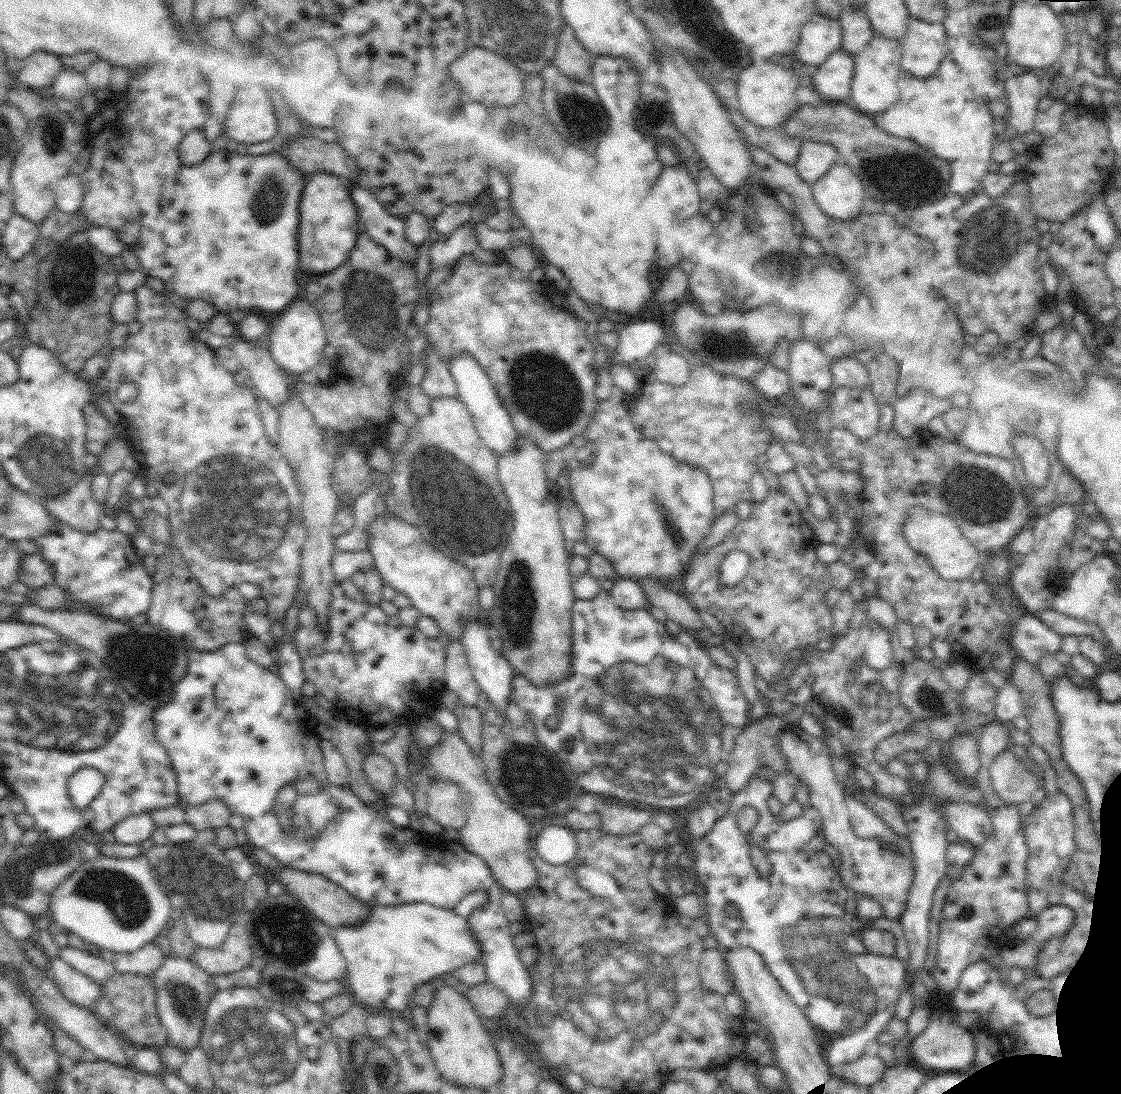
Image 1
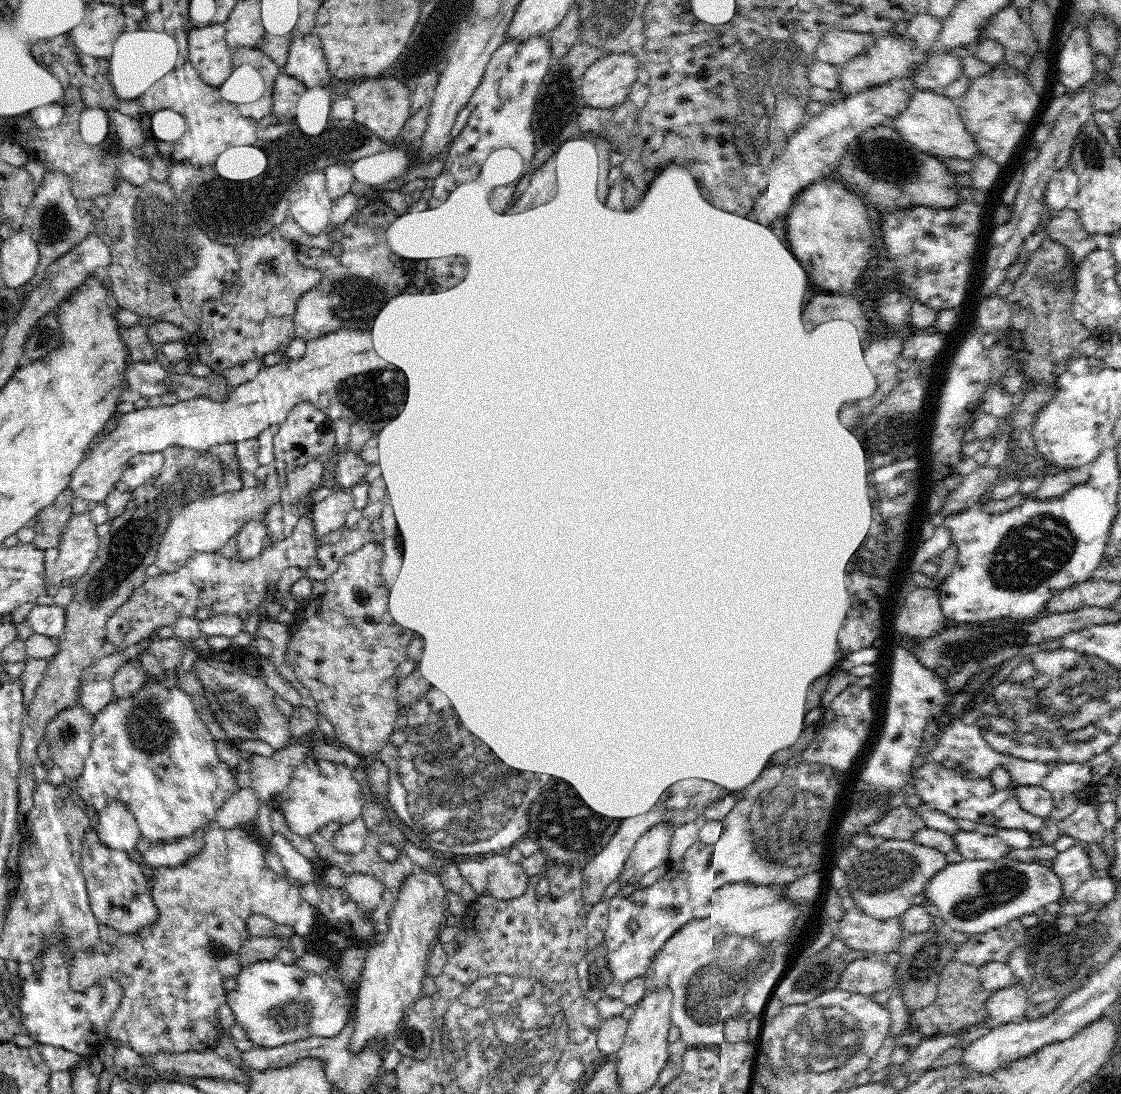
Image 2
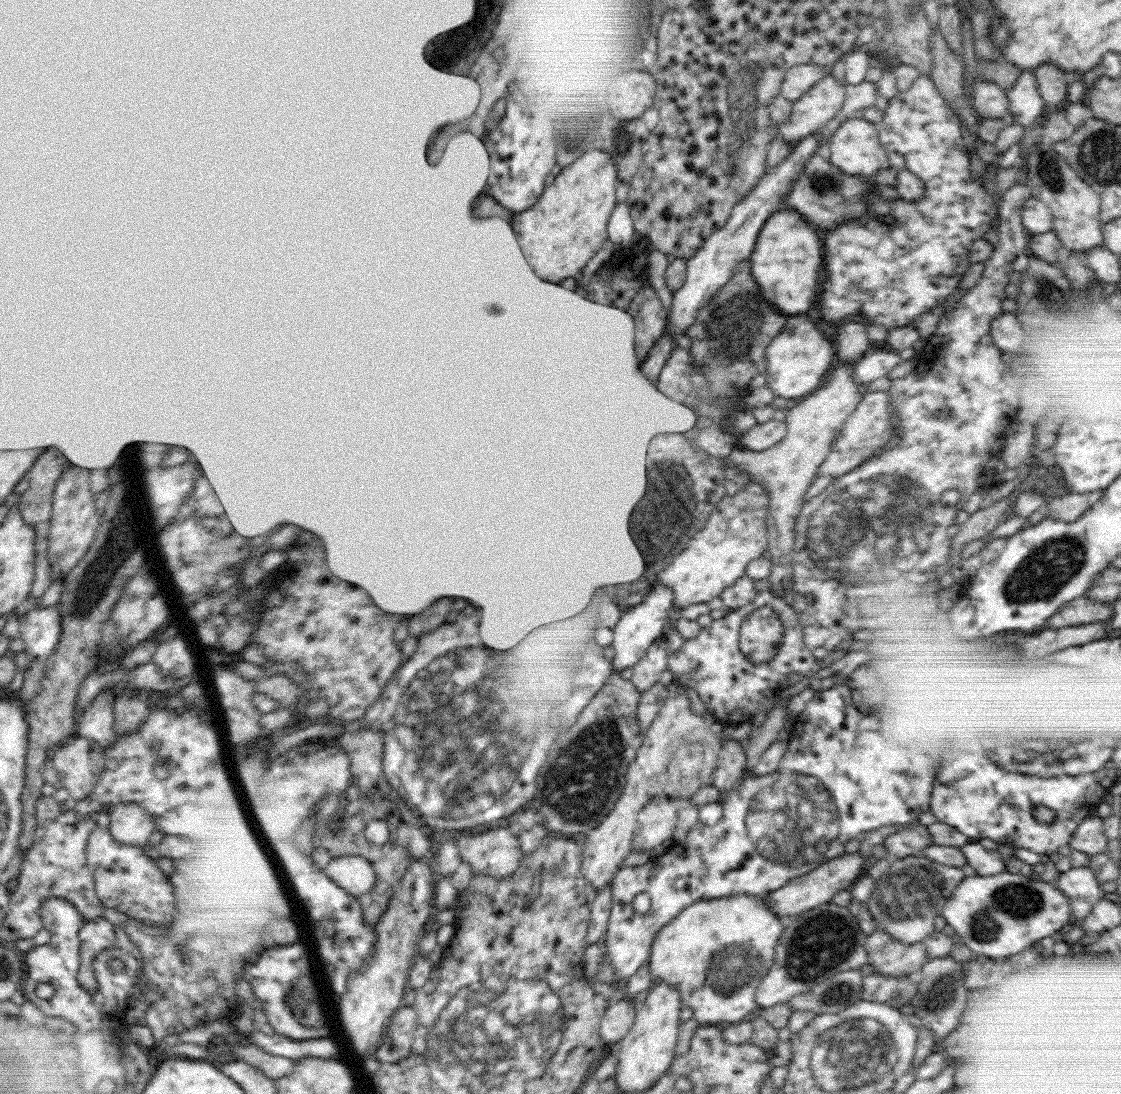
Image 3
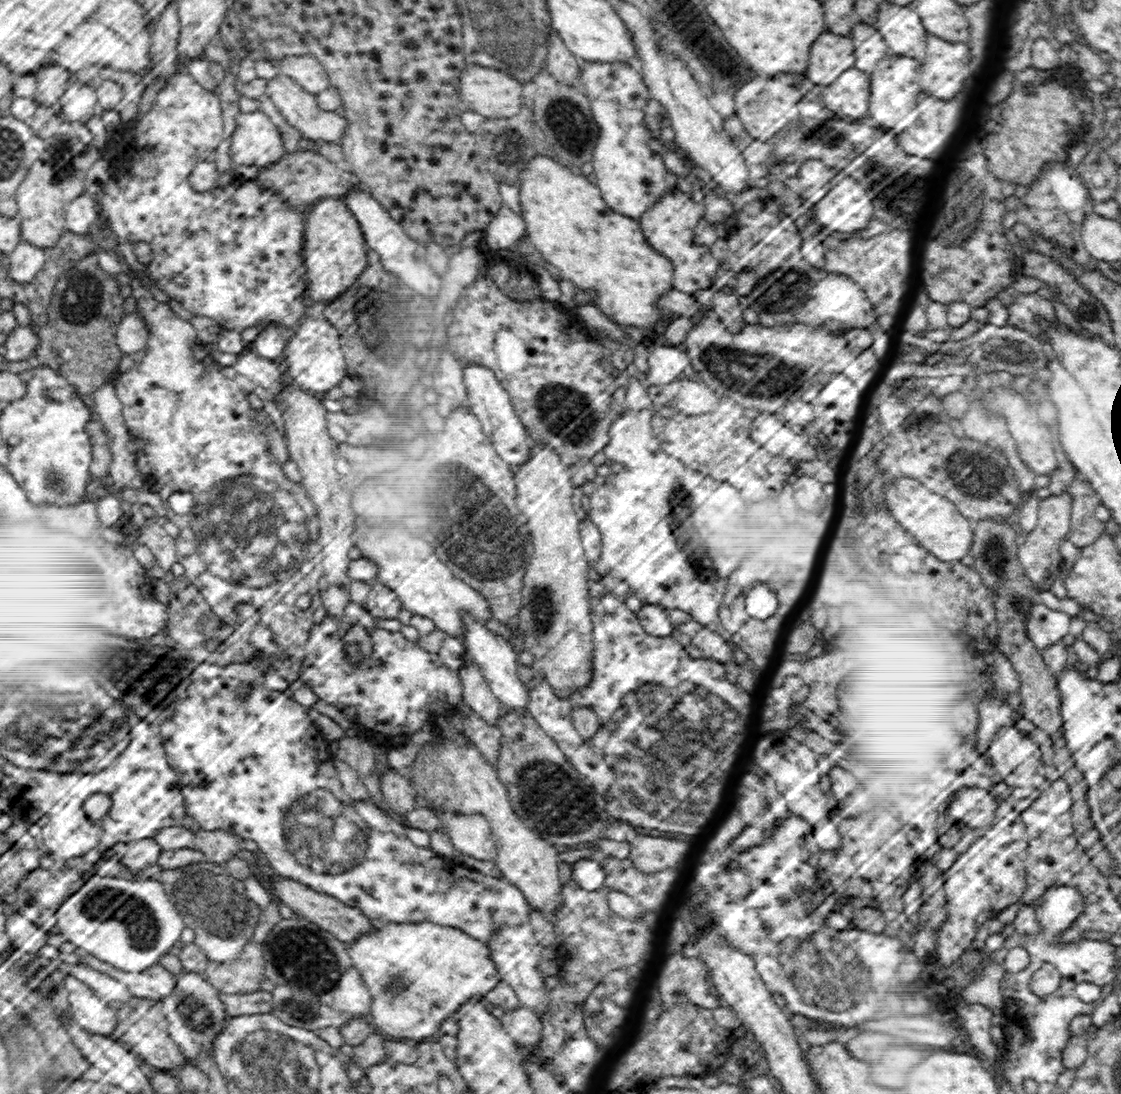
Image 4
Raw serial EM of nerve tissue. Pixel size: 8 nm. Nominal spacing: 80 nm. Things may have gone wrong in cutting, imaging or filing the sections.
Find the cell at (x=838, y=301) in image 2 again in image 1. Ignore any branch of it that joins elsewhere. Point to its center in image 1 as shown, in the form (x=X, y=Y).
(x=296, y=340)

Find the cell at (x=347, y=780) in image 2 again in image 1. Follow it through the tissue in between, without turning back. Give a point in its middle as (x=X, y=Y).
(x=807, y=758)

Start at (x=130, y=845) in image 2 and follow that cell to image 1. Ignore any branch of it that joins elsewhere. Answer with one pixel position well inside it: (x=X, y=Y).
(x=972, y=823)

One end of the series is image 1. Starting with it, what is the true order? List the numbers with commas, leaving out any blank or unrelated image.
1, 4, 3, 2

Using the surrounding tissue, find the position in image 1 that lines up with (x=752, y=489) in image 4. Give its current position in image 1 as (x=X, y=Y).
(x=727, y=461)

